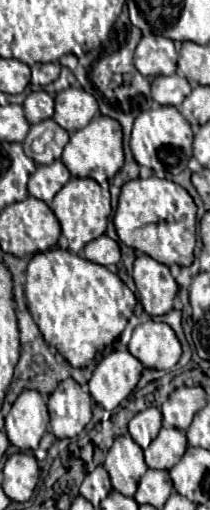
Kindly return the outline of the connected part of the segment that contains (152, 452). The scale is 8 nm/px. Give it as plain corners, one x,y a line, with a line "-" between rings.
163,427
159,435
151,441
151,445
145,449
145,463
151,469
169,471
175,463
179,463
185,449
187,449
185,433
173,427

